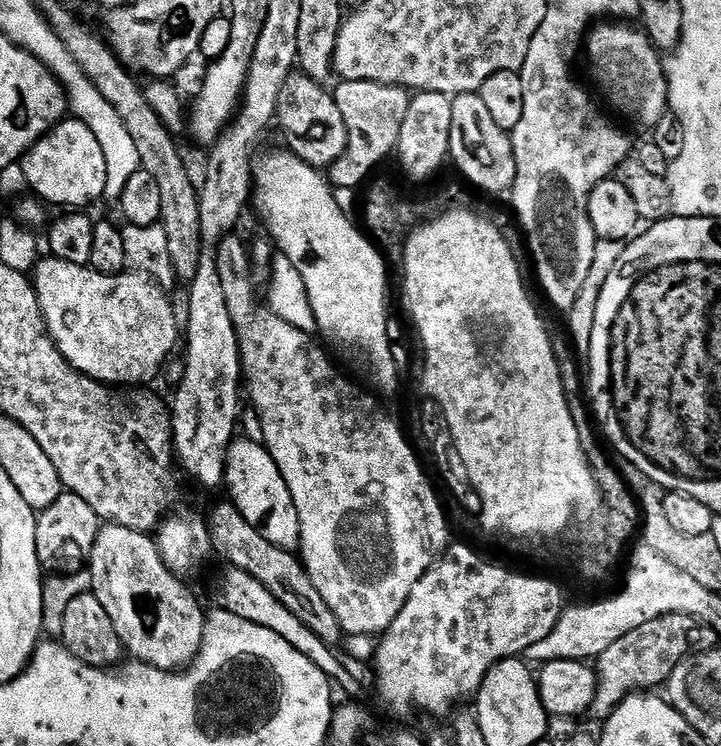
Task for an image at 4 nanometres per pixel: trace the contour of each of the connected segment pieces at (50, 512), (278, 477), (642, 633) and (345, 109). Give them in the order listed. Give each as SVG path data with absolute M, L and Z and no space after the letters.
M61 491L59 498L41 511L36 521L36 549L41 569L52 574L79 569L83 565L80 563L91 557L101 527L100 515L92 509L90 502L78 498L73 492Z
M233 439L228 445L228 455L224 458L224 484L230 500L245 516L251 526L256 527L263 538L280 548L296 550L300 547L300 523L294 498L290 498L290 486L278 470L278 462L268 453L259 439Z
M668 612L650 622L642 622L642 626L630 630L630 634L622 634L618 642L606 646L594 664L597 690L591 704L591 715L606 718L633 692L656 690L659 684L660 687L667 685L670 674L674 674L674 666L693 651L696 625L698 620L694 616Z
M346 80L337 85L334 95L338 102L338 110L342 110L342 118L346 122L348 145L340 157L330 165L330 180L337 189L356 188L373 175L371 172L388 155L396 152L410 92L408 88L398 84L383 84L369 80Z

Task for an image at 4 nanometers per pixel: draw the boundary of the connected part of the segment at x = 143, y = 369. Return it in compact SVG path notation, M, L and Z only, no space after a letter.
M64 260L64 300L56 300L56 296L44 296L48 313L44 315L44 321L48 324L48 332L52 335L52 341L56 343L56 349L68 359L82 374L100 381L101 384L109 386L144 386L160 372L160 367L164 364L164 359L176 348L176 312L172 309L172 304L168 301L169 293L162 289L151 276L143 275L137 271L125 270L118 273L98 272L88 264L75 264Z

